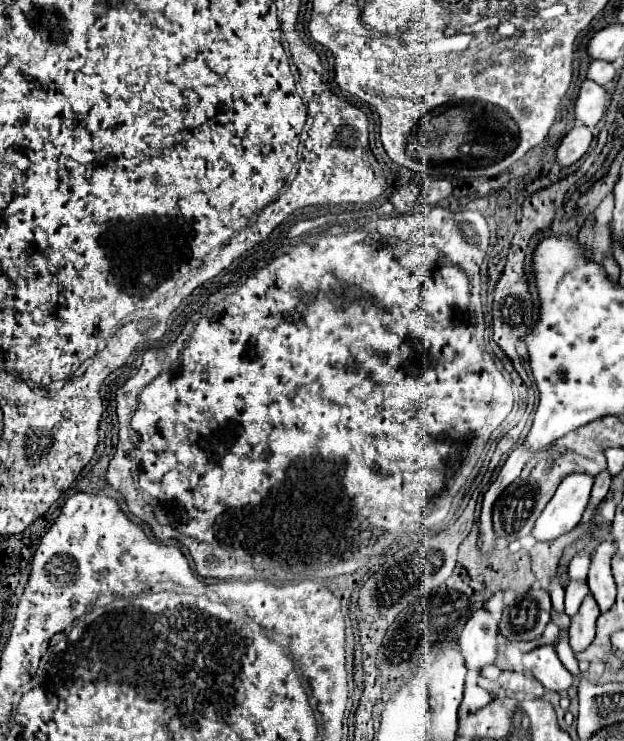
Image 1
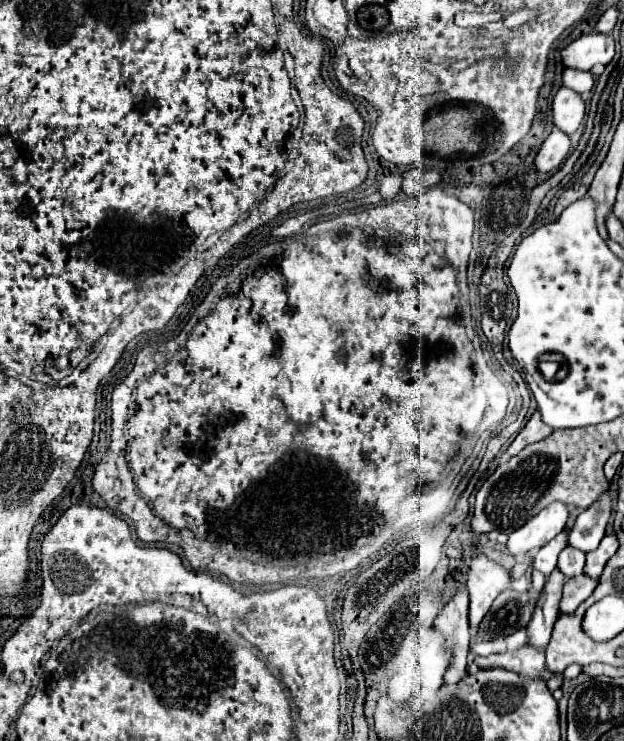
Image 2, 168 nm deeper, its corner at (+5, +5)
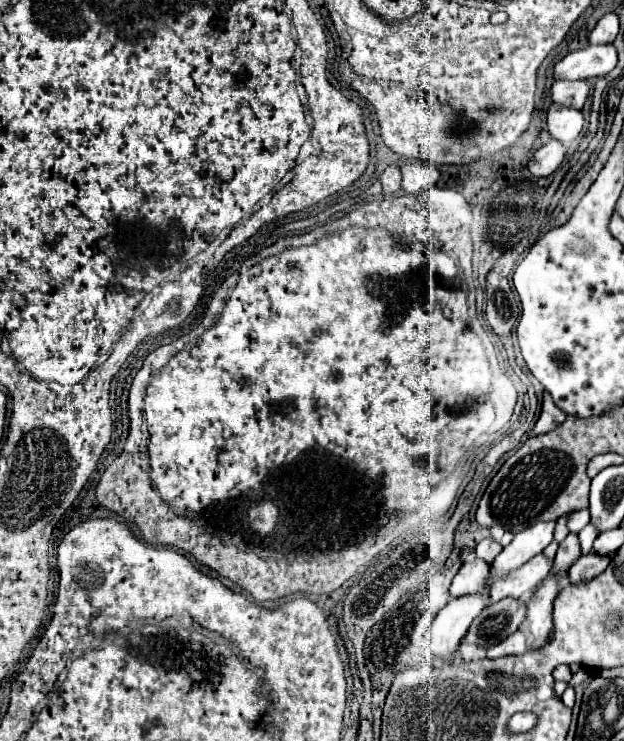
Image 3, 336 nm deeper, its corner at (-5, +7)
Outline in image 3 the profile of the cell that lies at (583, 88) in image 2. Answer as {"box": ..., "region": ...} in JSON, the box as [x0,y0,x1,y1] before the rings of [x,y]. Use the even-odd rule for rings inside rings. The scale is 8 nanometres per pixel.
{"box":[550,80,590,110],"region":[[[558,80],[550,88],[550,98],[554,104],[566,104],[578,110],[582,110],[588,94],[590,94],[590,88],[584,80],[576,80],[576,82]]]}

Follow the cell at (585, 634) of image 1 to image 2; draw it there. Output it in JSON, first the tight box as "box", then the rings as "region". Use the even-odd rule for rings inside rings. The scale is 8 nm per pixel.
{"box":[560,574,598,614],"region":[[[586,574],[566,580],[566,584],[564,584],[564,596],[560,600],[560,612],[562,614],[574,614],[576,608],[594,592],[596,584],[598,582],[588,578]]]}

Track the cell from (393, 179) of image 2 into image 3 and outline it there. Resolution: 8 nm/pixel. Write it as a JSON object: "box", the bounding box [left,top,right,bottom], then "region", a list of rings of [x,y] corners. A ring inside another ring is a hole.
{"box":[380,166,402,196],"region":[[[388,166],[380,176],[380,184],[382,184],[382,190],[384,190],[384,194],[388,196],[388,194],[392,194],[392,192],[398,192],[400,190],[400,182],[402,182],[402,178],[400,178],[400,168],[398,166]]]}

